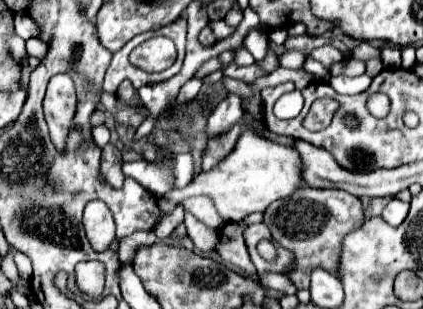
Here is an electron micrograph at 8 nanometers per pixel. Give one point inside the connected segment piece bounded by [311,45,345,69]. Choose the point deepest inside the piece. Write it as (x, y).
(326, 55)

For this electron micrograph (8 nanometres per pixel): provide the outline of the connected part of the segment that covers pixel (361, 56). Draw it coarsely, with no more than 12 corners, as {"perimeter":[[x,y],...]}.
{"perimeter":[[361,43],[351,51],[351,57],[367,61],[379,57],[381,51],[369,43]]}

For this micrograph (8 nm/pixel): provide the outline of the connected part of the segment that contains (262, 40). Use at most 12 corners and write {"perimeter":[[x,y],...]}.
{"perimeter":[[259,28],[252,29],[244,47],[256,62],[267,53],[267,35]]}

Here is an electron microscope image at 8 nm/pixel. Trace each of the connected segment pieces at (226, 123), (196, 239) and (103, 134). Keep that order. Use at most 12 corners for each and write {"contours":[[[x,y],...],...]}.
{"contours":[[[229,93],[207,121],[217,137],[243,117],[241,99]],[[189,213],[187,233],[199,253],[211,253],[219,245],[217,229],[205,227]],[[105,125],[93,127],[92,135],[100,148],[110,141]]]}

